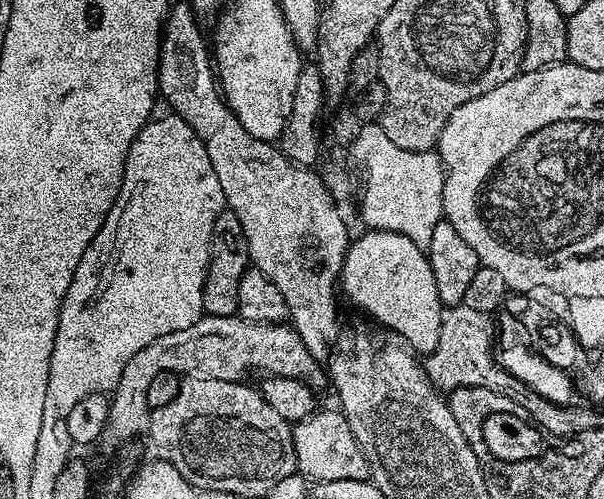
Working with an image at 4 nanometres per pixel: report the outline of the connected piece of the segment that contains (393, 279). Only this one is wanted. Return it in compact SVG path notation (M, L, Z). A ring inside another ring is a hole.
M370 229L364 232L356 243L354 240L348 246L341 276L342 294L344 291L365 314L372 315L381 326L396 331L412 347L408 347L412 352L429 353L439 340L445 308L439 300L437 281L433 277L433 269L427 260L426 250L417 246L413 241L409 241L409 237L401 237L401 233Z

